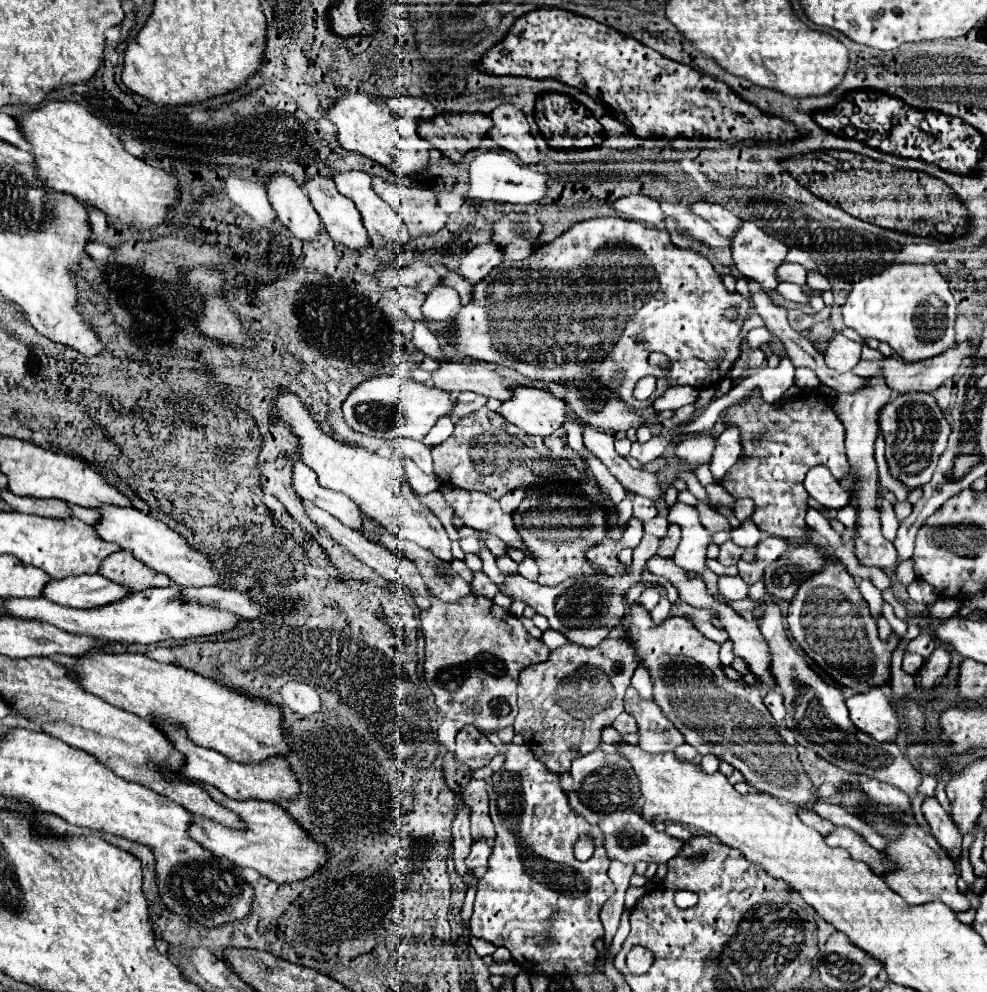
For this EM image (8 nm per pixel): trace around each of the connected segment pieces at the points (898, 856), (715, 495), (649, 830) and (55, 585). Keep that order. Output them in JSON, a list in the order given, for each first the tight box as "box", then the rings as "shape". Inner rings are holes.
[{"box":[884,825,970,911],"shape":[[[904,825],[900,829],[902,837],[894,843],[888,841],[888,859],[898,865],[898,871],[888,873],[884,881],[892,891],[904,897],[908,905],[924,905],[930,901],[942,901],[954,911],[968,911],[970,901],[966,897],[960,897],[960,891],[956,887],[958,881],[958,869],[954,861],[946,855],[946,851],[938,845],[938,841],[930,835],[926,835],[918,825]]]},{"box":[706,483,734,509],"shape":[[[710,483],[710,485],[706,485],[706,491],[708,491],[708,497],[710,497],[712,501],[722,503],[722,505],[726,505],[726,507],[732,509],[734,499],[732,499],[732,495],[726,493],[726,489],[724,489],[722,485],[714,485],[714,483]]]},{"box":[598,809,684,865],"shape":[[[630,809],[608,813],[598,825],[604,831],[604,847],[608,851],[608,857],[622,861],[622,863],[638,863],[638,861],[650,863],[650,861],[654,861],[658,865],[666,865],[684,847],[684,841],[670,837],[668,833],[656,831],[656,827],[652,823],[644,821],[640,813],[630,811]]]},{"box":[44,575,132,609],"shape":[[[74,575],[66,579],[52,579],[44,587],[44,597],[74,609],[94,609],[100,605],[110,605],[128,597],[132,591],[114,581],[108,581],[102,575]]]}]

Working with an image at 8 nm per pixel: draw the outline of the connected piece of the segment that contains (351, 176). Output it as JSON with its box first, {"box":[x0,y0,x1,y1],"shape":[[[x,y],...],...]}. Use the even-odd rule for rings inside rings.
{"box":[334,171,410,251],"shape":[[[346,171],[346,173],[338,173],[334,175],[334,183],[336,183],[336,189],[354,201],[356,209],[360,211],[362,215],[362,221],[364,221],[364,227],[370,235],[370,241],[372,241],[372,247],[374,249],[382,249],[386,245],[392,245],[396,251],[402,251],[408,243],[410,243],[410,235],[406,231],[406,225],[404,221],[400,221],[398,213],[394,213],[372,189],[372,177],[362,173],[362,171]]]}

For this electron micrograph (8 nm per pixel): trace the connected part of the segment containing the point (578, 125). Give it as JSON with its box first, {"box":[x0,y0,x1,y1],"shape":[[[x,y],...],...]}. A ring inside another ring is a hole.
{"box":[536,93,604,149],"shape":[[[548,93],[540,95],[536,101],[536,123],[542,131],[542,137],[552,149],[594,149],[602,145],[604,129],[602,125],[590,115],[590,111],[568,95]]]}

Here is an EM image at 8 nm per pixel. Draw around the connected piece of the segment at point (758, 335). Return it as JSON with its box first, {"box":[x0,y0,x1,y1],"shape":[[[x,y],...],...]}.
{"box":[748,327,770,349],"shape":[[[766,327],[752,329],[752,331],[748,333],[748,343],[750,343],[750,347],[758,349],[762,343],[768,343],[768,337],[770,337],[770,331],[768,331]]]}

